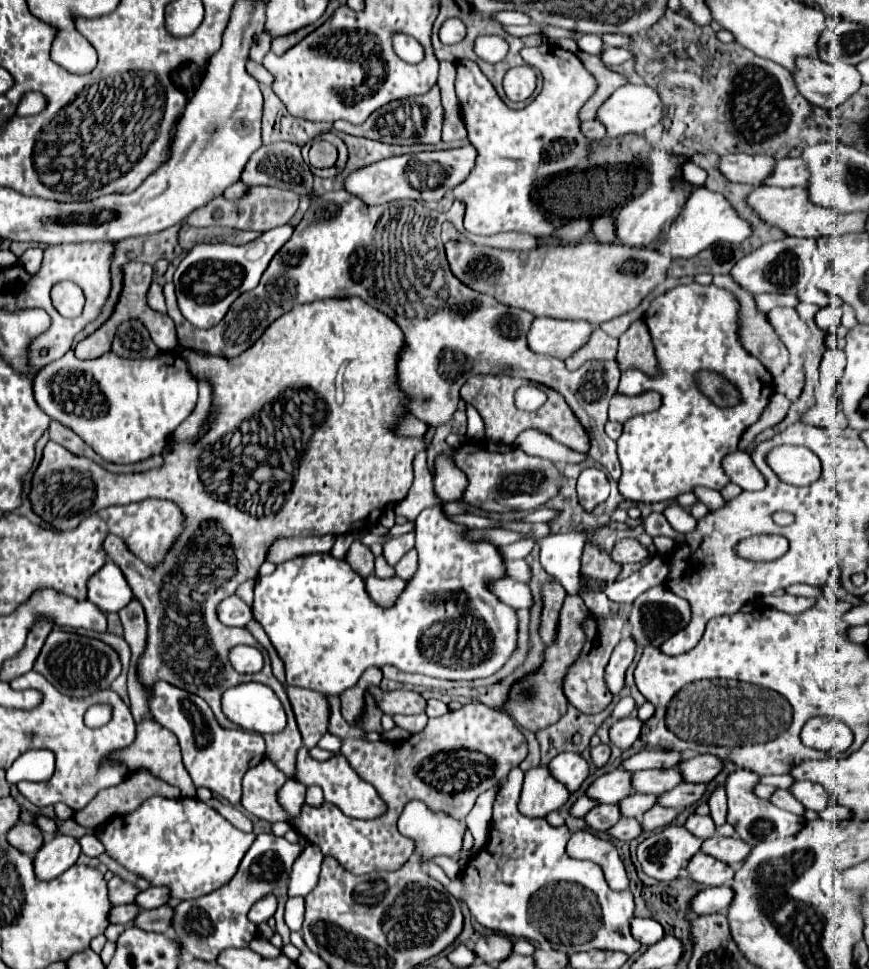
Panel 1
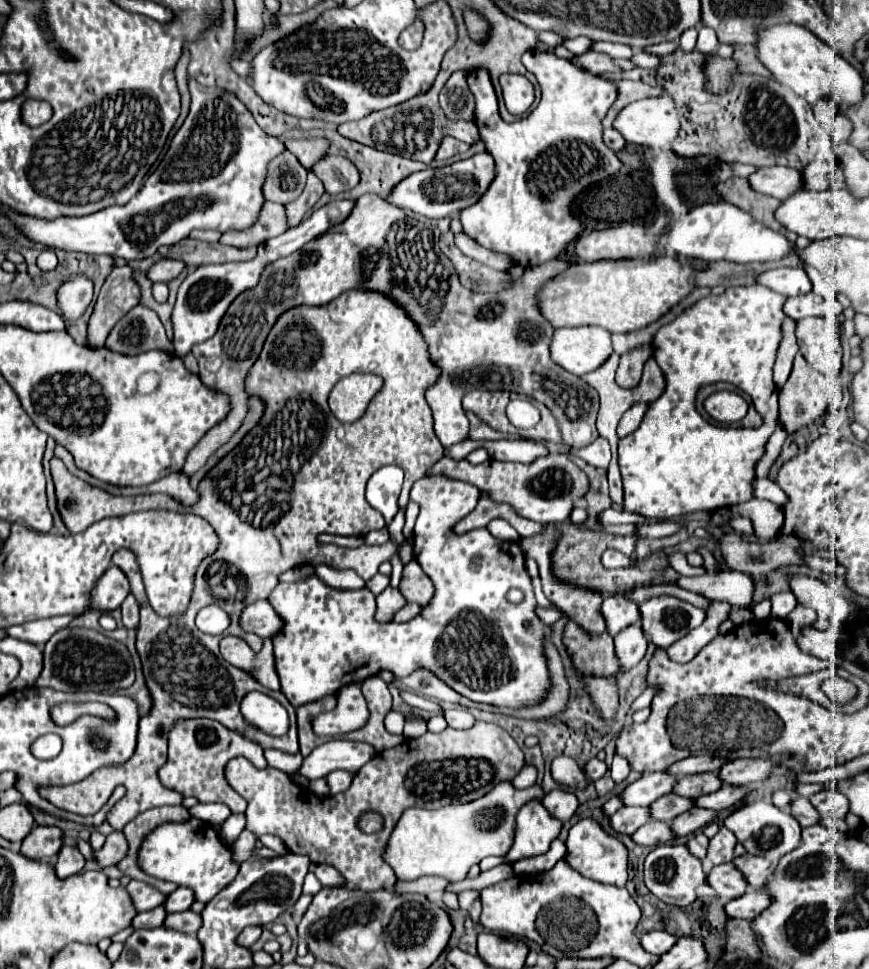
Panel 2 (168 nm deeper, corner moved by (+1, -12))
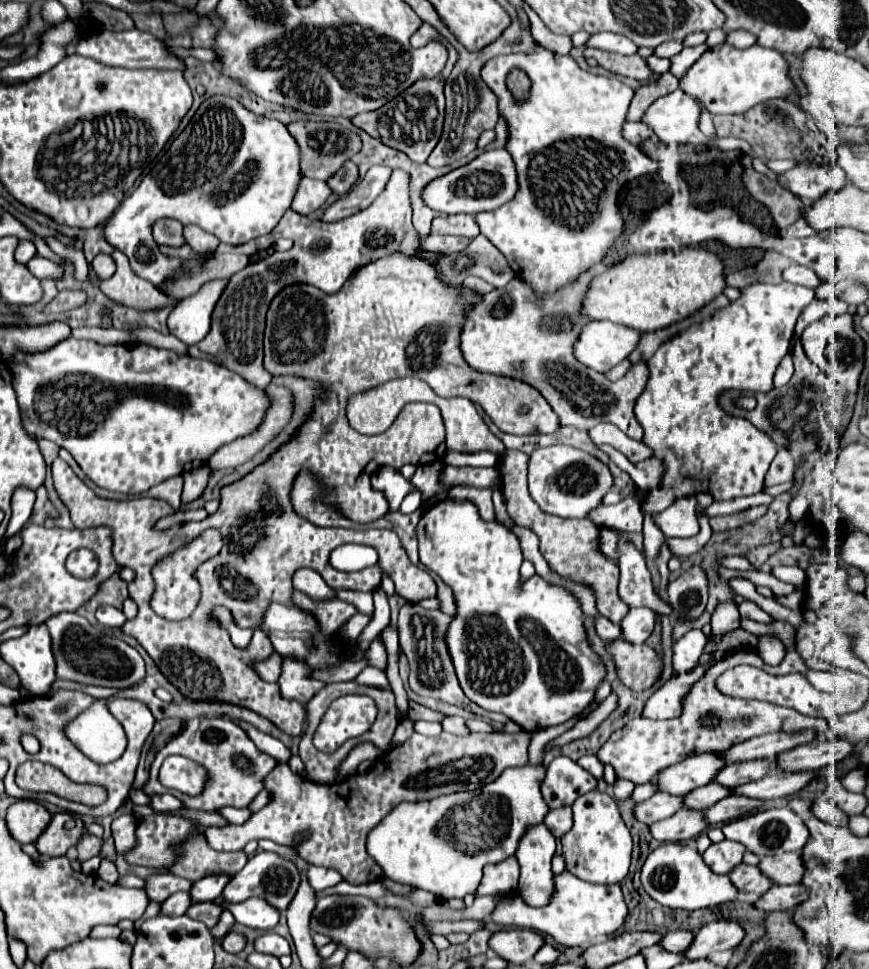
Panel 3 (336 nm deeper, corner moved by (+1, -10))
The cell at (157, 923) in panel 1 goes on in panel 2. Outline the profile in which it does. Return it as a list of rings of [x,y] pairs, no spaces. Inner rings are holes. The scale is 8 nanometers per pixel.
[[[182,911],[182,913],[170,913],[164,921],[166,927],[170,929],[178,929],[182,933],[188,935],[196,935],[196,931],[202,927],[202,915],[194,913],[194,911]]]

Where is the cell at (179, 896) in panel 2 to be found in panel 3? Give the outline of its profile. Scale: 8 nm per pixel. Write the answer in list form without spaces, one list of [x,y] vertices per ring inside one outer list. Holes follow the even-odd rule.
[[[210,875],[200,881],[196,881],[190,889],[190,899],[192,903],[202,903],[202,901],[212,901],[222,893],[222,887],[228,883],[228,877],[224,875]]]

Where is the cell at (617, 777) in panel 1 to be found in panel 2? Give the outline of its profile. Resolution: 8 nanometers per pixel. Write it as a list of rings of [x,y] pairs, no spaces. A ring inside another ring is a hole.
[[[646,773],[638,781],[630,783],[620,795],[624,805],[652,805],[658,797],[674,791],[678,777],[672,773]]]

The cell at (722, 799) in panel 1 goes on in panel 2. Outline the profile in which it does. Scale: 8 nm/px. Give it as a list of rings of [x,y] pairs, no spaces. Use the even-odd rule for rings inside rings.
[[[720,825],[718,835],[714,835],[710,839],[710,847],[706,853],[706,859],[710,861],[710,865],[722,865],[722,863],[730,863],[734,861],[734,847],[736,847],[736,837],[734,833],[730,833],[724,825]]]

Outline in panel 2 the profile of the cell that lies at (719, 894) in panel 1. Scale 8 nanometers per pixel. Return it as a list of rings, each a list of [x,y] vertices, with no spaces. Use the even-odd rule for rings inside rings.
[[[748,887],[748,891],[742,897],[726,903],[726,913],[730,919],[736,919],[736,917],[754,919],[754,917],[758,917],[758,913],[768,909],[770,903],[772,903],[772,897],[766,891]]]

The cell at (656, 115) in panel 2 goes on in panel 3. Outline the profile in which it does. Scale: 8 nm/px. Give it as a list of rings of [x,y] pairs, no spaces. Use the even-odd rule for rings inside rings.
[[[676,89],[656,99],[644,113],[642,123],[662,143],[698,143],[702,133],[698,129],[700,105],[682,89]]]

